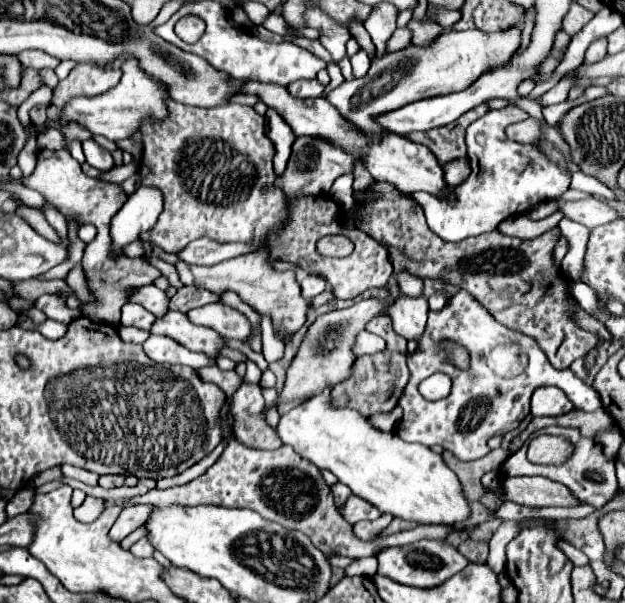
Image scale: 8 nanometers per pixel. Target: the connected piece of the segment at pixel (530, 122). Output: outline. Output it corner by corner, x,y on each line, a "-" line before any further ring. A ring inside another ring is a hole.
526,118
522,122
516,122
516,124
510,124
506,128
506,136
514,142
520,142
520,144
530,144
534,140
540,138
540,122
534,120
534,118

